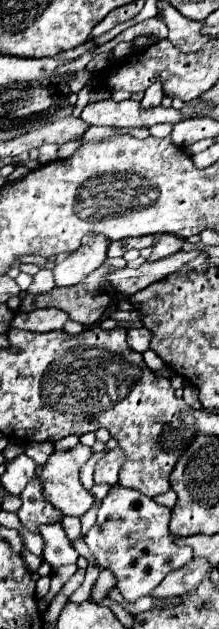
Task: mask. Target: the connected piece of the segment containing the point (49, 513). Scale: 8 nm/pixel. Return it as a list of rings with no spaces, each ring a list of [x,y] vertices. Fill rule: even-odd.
[[[39,470],[35,474],[33,480],[29,480],[27,488],[21,492],[21,508],[17,510],[19,522],[23,528],[27,528],[33,534],[39,534],[39,526],[41,524],[51,524],[61,520],[61,512],[45,500],[43,496],[43,486],[41,486],[41,478],[39,478]]]

